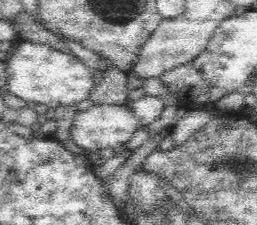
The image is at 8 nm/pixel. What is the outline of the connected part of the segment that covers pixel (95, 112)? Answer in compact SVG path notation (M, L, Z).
M127 104L93 105L74 117L71 141L84 151L113 149L133 137L138 130L137 122Z

